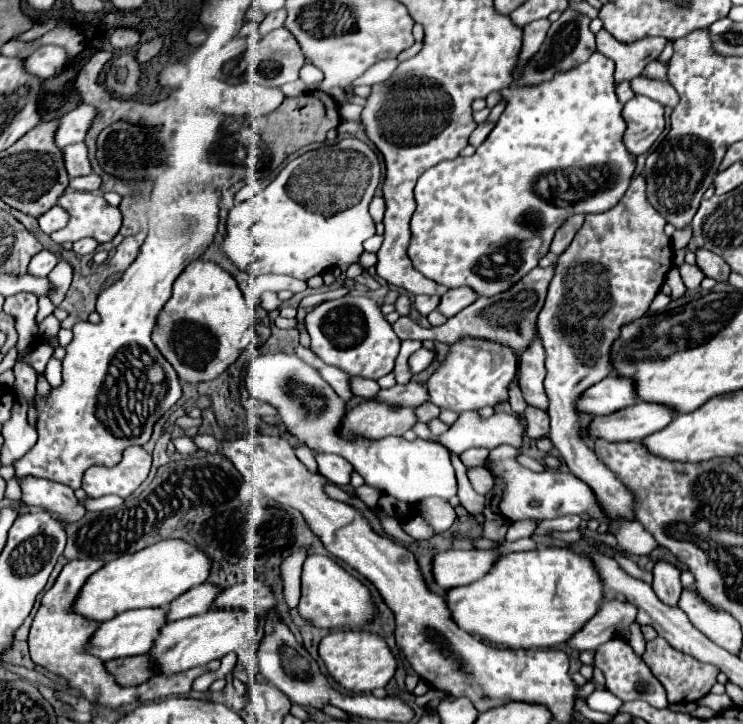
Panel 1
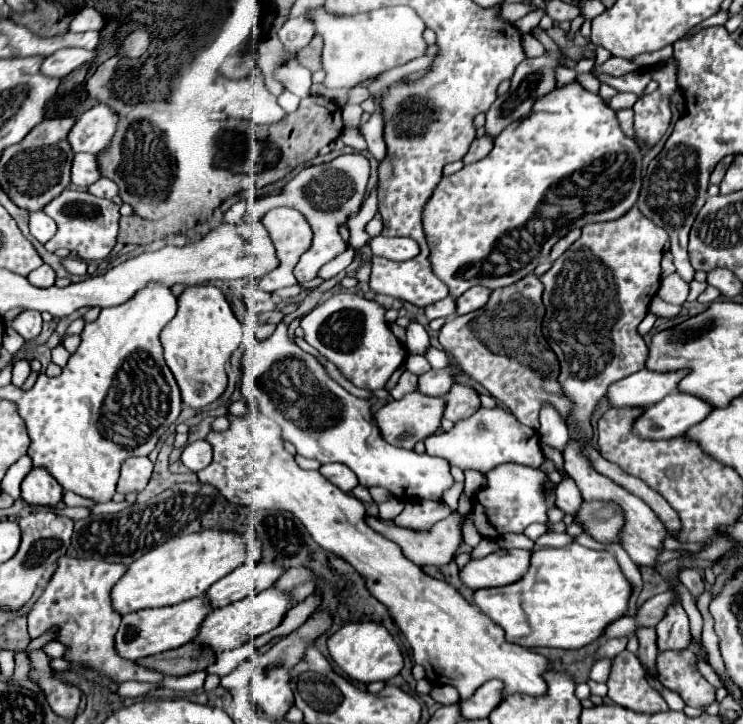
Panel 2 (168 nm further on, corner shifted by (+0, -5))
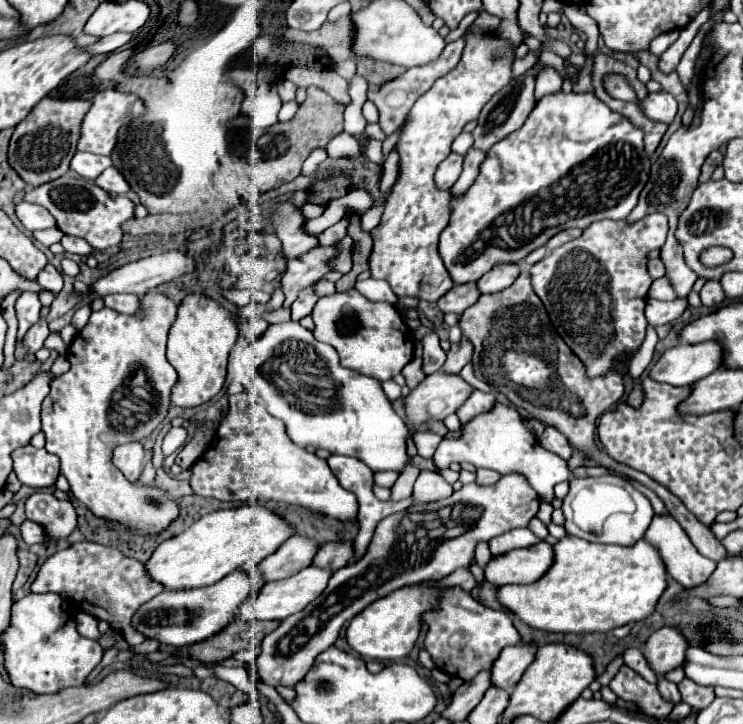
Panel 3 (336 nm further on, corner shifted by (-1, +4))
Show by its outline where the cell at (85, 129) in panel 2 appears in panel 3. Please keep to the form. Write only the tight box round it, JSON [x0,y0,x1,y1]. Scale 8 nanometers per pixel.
[78,88,144,156]

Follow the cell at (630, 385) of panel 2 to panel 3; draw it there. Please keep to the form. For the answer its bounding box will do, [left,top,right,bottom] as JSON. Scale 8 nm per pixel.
[650,340,722,386]

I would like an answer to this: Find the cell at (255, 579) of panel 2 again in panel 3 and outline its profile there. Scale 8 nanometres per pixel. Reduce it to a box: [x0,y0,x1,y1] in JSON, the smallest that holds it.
[258,536,320,582]

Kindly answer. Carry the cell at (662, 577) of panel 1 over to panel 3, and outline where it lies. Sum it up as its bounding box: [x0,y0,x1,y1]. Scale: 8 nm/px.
[642,628,688,676]

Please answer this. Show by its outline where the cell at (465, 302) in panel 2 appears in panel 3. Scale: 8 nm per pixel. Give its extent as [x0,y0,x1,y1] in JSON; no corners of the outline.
[478,264,520,294]

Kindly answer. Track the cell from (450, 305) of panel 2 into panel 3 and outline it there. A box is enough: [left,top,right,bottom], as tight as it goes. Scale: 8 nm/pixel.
[438,282,482,314]

